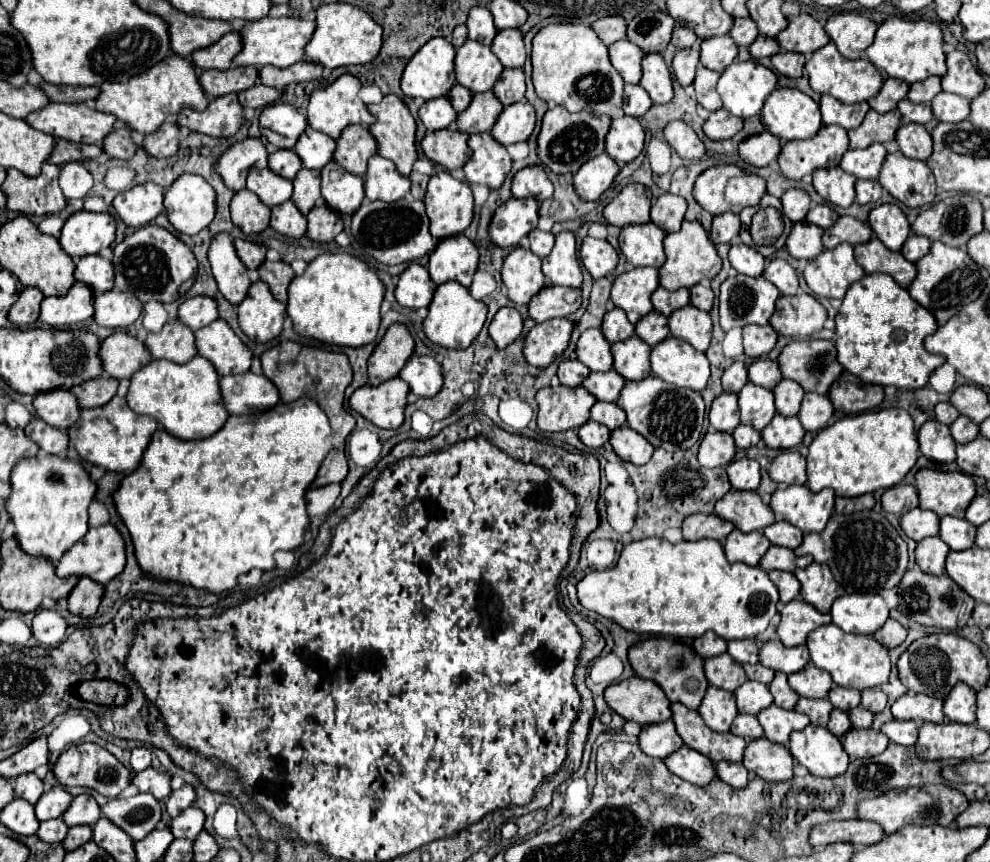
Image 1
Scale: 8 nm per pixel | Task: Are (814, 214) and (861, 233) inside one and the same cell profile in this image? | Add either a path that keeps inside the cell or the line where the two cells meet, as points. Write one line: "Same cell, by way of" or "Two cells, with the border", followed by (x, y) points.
Two cells, with the border (824, 230), (832, 227), (832, 225), (836, 223), (836, 221), (839, 219), (839, 216)

